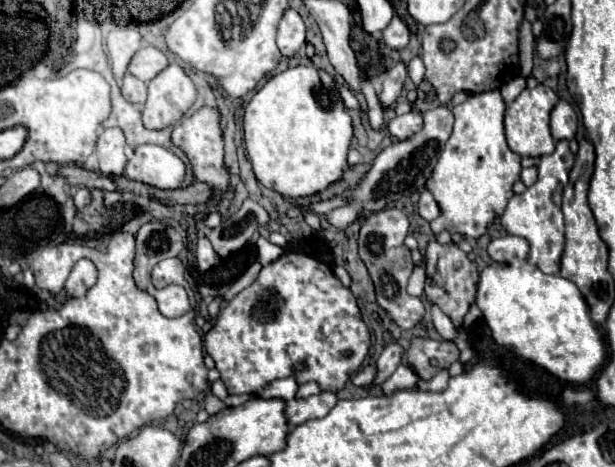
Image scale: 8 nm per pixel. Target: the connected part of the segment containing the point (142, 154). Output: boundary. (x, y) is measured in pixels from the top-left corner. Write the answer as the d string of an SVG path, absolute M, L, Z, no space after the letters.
M139 145L127 161L123 175L159 189L177 189L183 187L185 165L165 147Z

